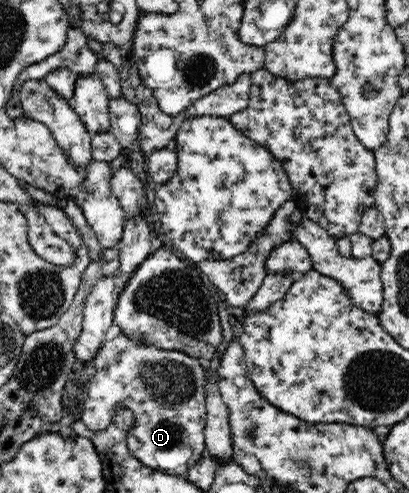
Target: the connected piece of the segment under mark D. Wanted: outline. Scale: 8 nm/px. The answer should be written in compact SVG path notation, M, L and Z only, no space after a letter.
M122 332L112 340L105 341L94 358L95 374L88 382L86 396L82 400L80 419L91 431L102 431L115 416L113 408L120 403L132 410L134 423L126 434L126 443L135 458L147 467L170 475L184 477L205 452L204 428L206 425L206 372L207 364L180 350L163 350L131 340Z

